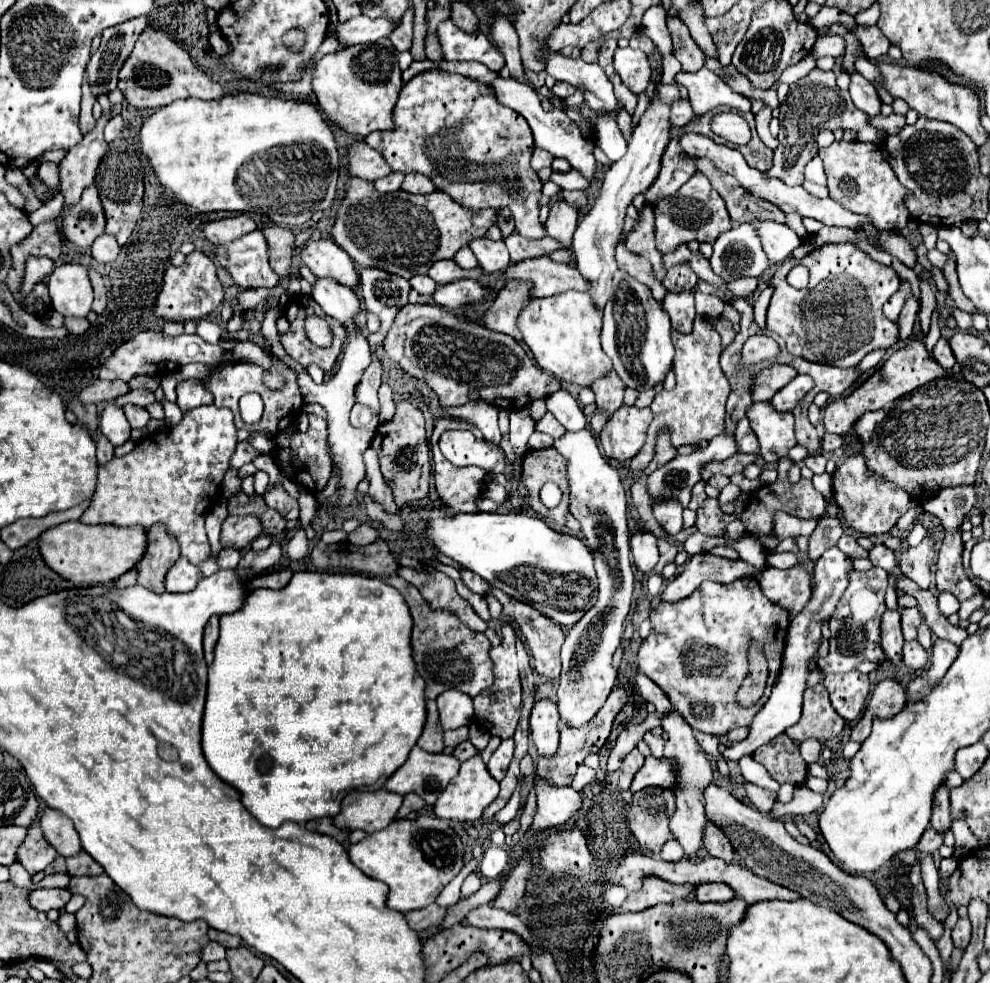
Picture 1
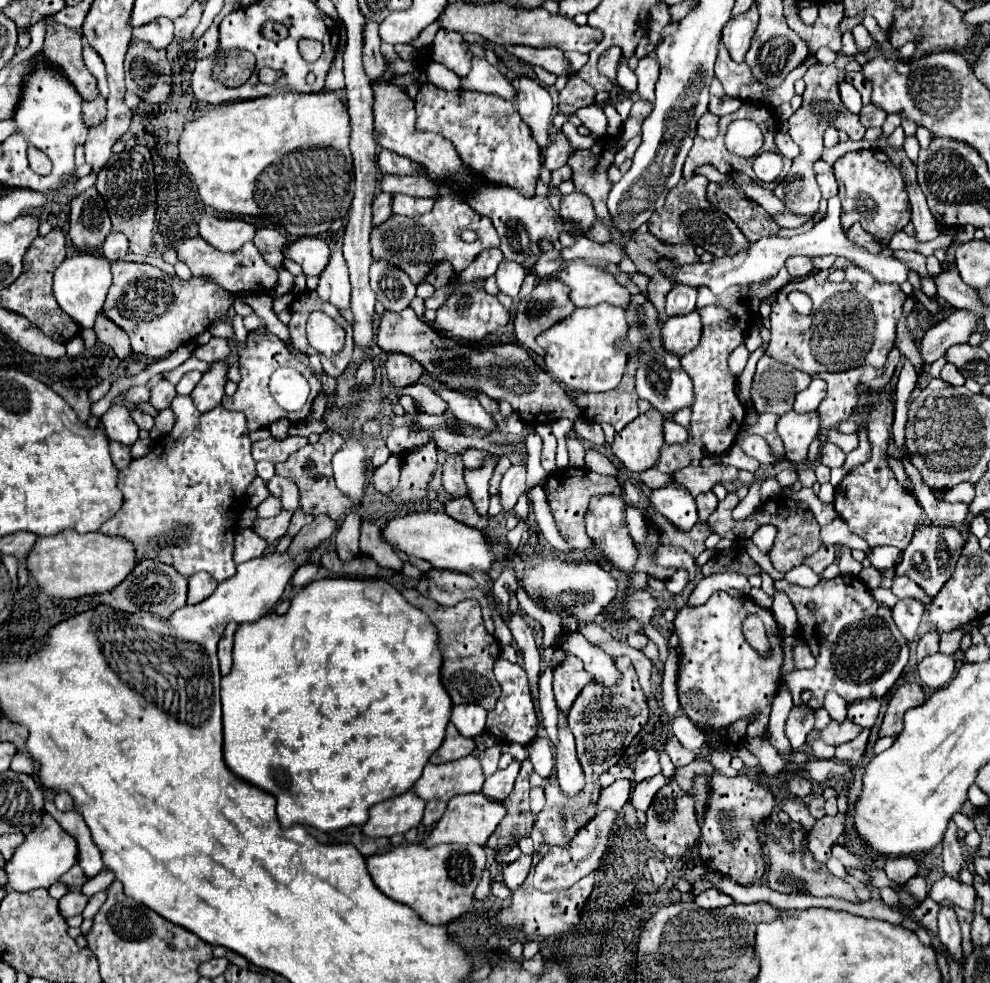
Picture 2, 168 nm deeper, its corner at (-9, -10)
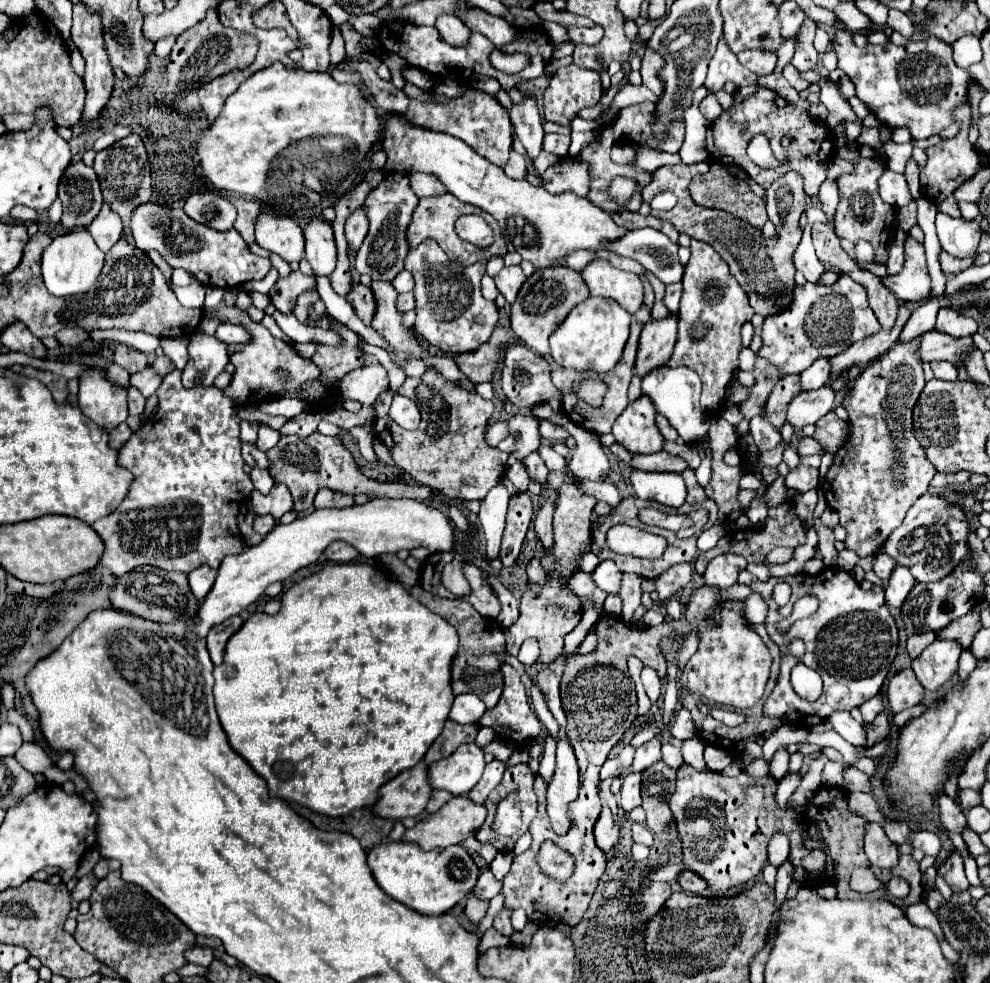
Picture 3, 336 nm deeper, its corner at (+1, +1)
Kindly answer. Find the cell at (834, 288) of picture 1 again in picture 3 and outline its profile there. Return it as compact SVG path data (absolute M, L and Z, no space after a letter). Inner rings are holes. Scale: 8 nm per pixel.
M843 273L837 279L837 283L833 283L831 287L819 287L815 283L805 283L803 287L795 285L791 303L783 311L765 317L763 329L761 329L763 345L759 349L759 355L769 359L775 367L779 367L779 371L783 375L801 373L813 361L817 361L819 357L835 357L835 355L843 353L847 347L851 347L855 341L861 341L861 339L867 339L867 337L875 335L879 329L881 329L881 325L879 325L873 309L869 307L867 289L861 283L853 281L847 273Z

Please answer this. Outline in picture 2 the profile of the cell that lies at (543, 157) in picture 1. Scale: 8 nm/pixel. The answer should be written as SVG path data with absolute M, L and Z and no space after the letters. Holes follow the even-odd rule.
M559 132L559 134L555 136L555 140L549 144L547 152L545 152L545 166L547 166L549 170L555 170L555 168L567 164L569 156L571 156L573 152L575 152L575 150L573 150L573 146L569 144L567 136L565 136L563 132Z

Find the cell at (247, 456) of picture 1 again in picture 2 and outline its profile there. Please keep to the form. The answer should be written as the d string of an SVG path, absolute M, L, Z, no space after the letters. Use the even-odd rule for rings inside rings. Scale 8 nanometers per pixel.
M289 436L283 440L277 440L277 438L259 440L259 442L253 442L253 458L257 462L271 460L277 464L277 462L287 460L293 452L297 452L305 444L307 444L307 438L303 438L303 436Z

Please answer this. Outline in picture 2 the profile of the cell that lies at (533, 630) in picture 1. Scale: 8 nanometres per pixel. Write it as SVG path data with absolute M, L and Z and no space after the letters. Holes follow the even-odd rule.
M567 654L567 660L553 671L553 693L559 712L569 712L577 694L590 680L591 675L585 672L581 660L573 654Z

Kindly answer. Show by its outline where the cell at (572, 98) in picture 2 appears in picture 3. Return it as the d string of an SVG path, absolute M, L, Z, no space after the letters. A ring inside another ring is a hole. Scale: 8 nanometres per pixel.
M577 65L561 67L553 77L543 95L543 111L547 121L569 125L577 111L593 107L601 99L599 73L581 69Z

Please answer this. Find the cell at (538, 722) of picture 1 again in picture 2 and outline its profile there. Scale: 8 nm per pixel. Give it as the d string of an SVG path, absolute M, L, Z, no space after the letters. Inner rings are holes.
M567 726L559 728L559 746L557 746L557 764L555 764L557 780L561 786L561 792L567 798L575 798L585 788L585 776L583 768L575 754L575 740Z

